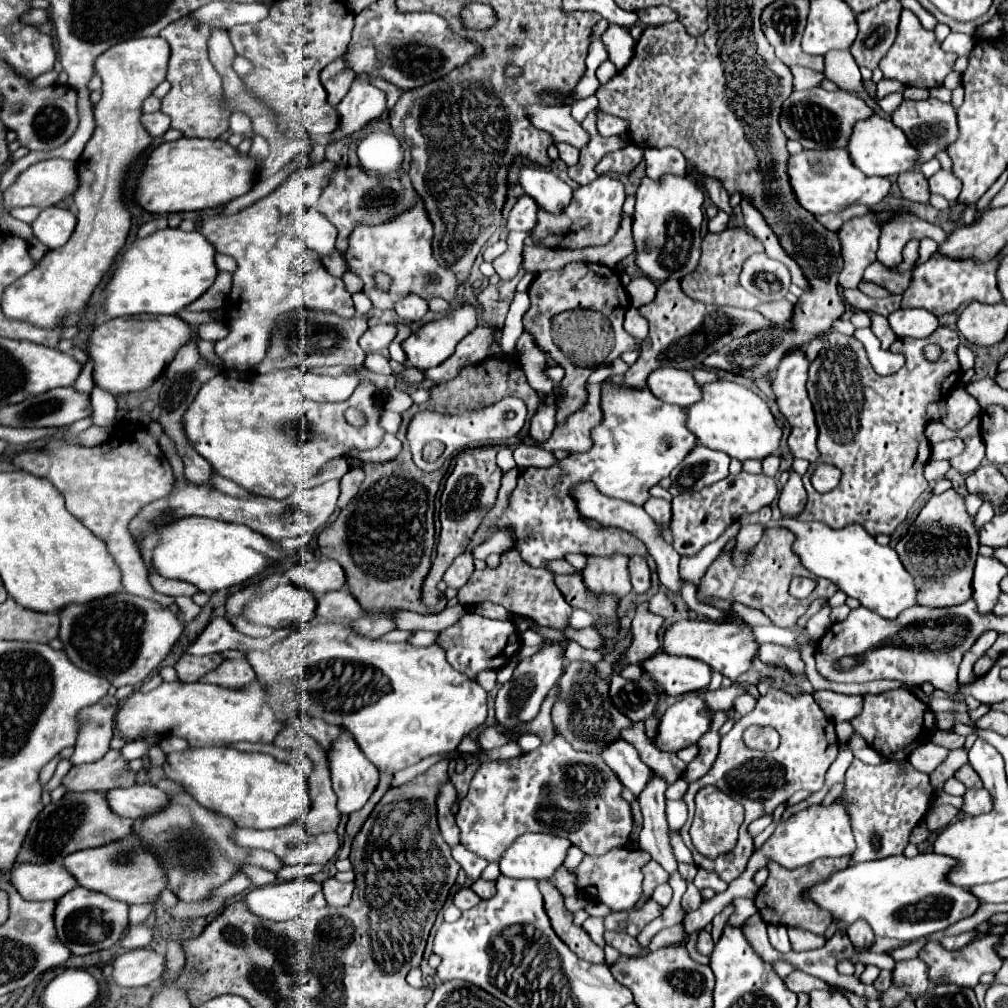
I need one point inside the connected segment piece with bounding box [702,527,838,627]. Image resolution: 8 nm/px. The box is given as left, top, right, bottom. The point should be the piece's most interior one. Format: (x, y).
(762, 583)

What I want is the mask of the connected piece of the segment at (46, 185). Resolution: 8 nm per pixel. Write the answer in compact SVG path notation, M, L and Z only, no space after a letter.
M46 159L46 161L30 165L16 177L12 187L8 187L8 191L4 191L4 207L8 207L8 211L12 211L12 207L28 207L28 205L36 205L36 207L44 209L44 207L64 201L64 197L72 195L76 191L76 187L78 187L76 165L72 165L70 161L64 161L64 159Z

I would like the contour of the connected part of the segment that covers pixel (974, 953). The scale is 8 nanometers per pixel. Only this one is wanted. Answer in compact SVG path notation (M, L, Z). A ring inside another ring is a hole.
M984 937L984 939L974 939L972 943L968 943L966 947L958 949L958 951L946 951L938 941L930 941L922 951L920 951L920 959L928 965L928 979L934 985L960 985L960 987L976 987L978 985L978 977L982 973L996 973L1002 965L1002 959L996 955L996 943L998 937Z

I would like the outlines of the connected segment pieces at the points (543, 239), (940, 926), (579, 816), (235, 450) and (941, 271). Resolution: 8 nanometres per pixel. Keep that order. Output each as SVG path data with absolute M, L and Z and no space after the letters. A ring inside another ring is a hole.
M600 175L590 185L578 187L574 191L572 203L562 215L550 215L540 209L540 219L532 235L540 245L550 249L580 249L588 245L606 245L620 225L624 197L624 185L618 179Z
M920 853L914 859L904 855L848 865L832 873L828 879L814 883L804 891L802 899L816 903L820 909L830 911L838 921L840 933L846 933L856 919L864 919L874 935L892 937L900 941L920 939L924 935L944 931L956 921L974 915L980 901L966 889L950 885L946 873L954 861L938 853Z
M556 735L550 743L540 745L536 751L524 753L514 759L482 763L470 783L468 795L460 801L460 809L456 813L460 843L468 851L474 851L476 855L482 855L492 863L500 859L502 851L512 843L512 839L532 831L564 835L586 855L604 855L604 851L610 851L612 847L626 845L626 839L632 831L630 805L620 797L620 791L622 783L600 757L574 751L570 743Z
M288 369L266 375L226 371L226 375L220 373L212 377L202 385L196 399L184 413L184 435L188 443L192 443L194 451L210 461L218 475L238 483L254 495L282 499L290 495L294 481L310 479L326 461L342 457L348 449L374 449L380 443L384 431L378 427L376 391L372 385L358 385L352 397L340 403L316 403L304 397L298 389L298 371ZM348 407L358 407L364 413L366 423L362 427L356 429L344 419L344 411Z
M938 253L932 255L930 261L916 267L912 273L912 283L908 291L904 293L902 307L922 307L926 311L932 311L934 315L950 313L958 309L962 303L980 301L980 303L1000 303L1002 295L996 287L996 269L1000 259L994 257L988 263L976 265L972 261L956 261L942 257Z

